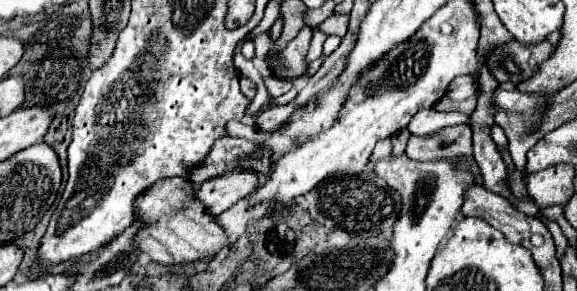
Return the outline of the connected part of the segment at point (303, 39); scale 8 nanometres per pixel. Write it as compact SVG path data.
M302 27L300 33L292 41L288 41L282 51L278 51L276 55L266 55L266 65L268 65L268 71L272 73L272 77L292 81L292 79L306 75L306 71L310 67L306 61L310 37L312 37L312 31Z

